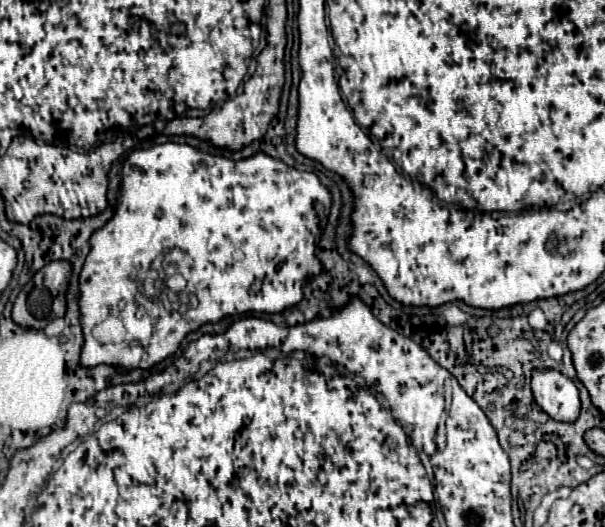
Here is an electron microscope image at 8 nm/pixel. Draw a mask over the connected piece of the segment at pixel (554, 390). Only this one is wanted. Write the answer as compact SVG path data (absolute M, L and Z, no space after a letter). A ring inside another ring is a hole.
M534 370L532 394L536 404L558 422L572 424L580 414L578 388L558 370Z

